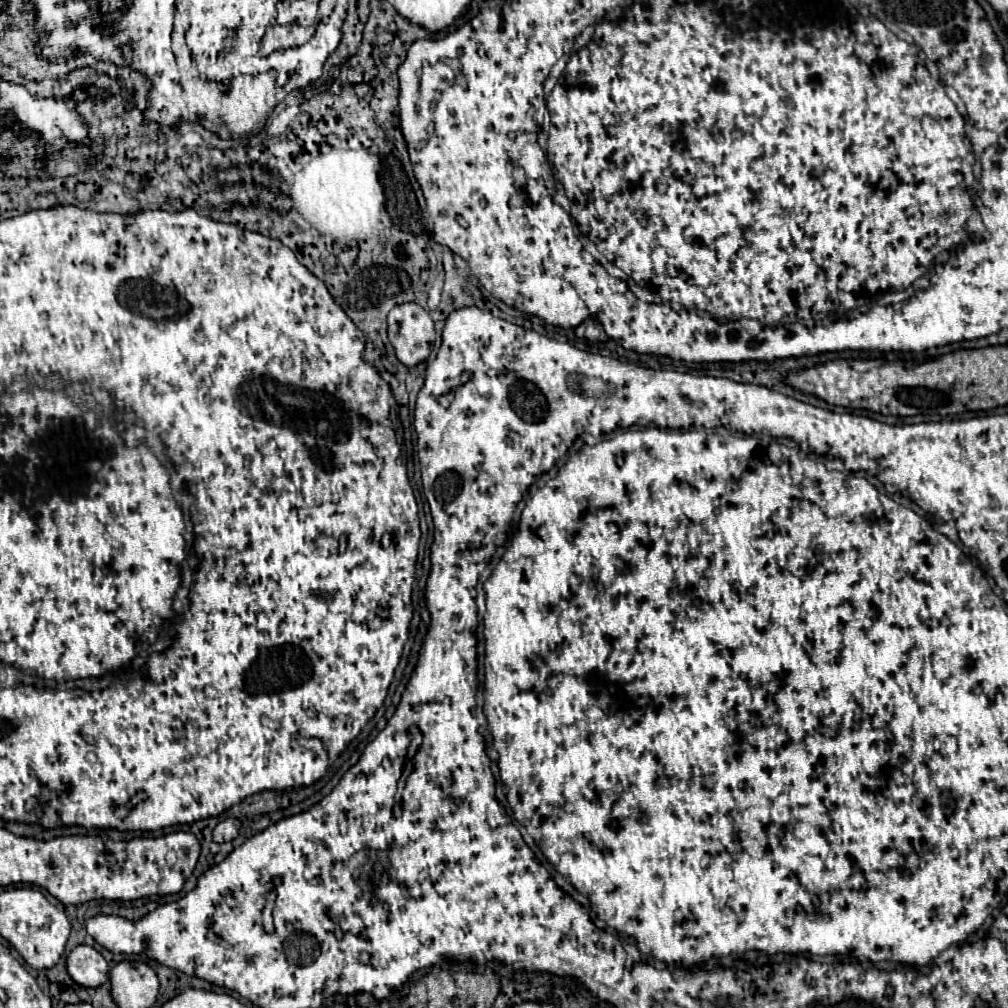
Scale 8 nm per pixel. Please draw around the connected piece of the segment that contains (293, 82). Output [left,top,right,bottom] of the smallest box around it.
[270,16,346,94]

